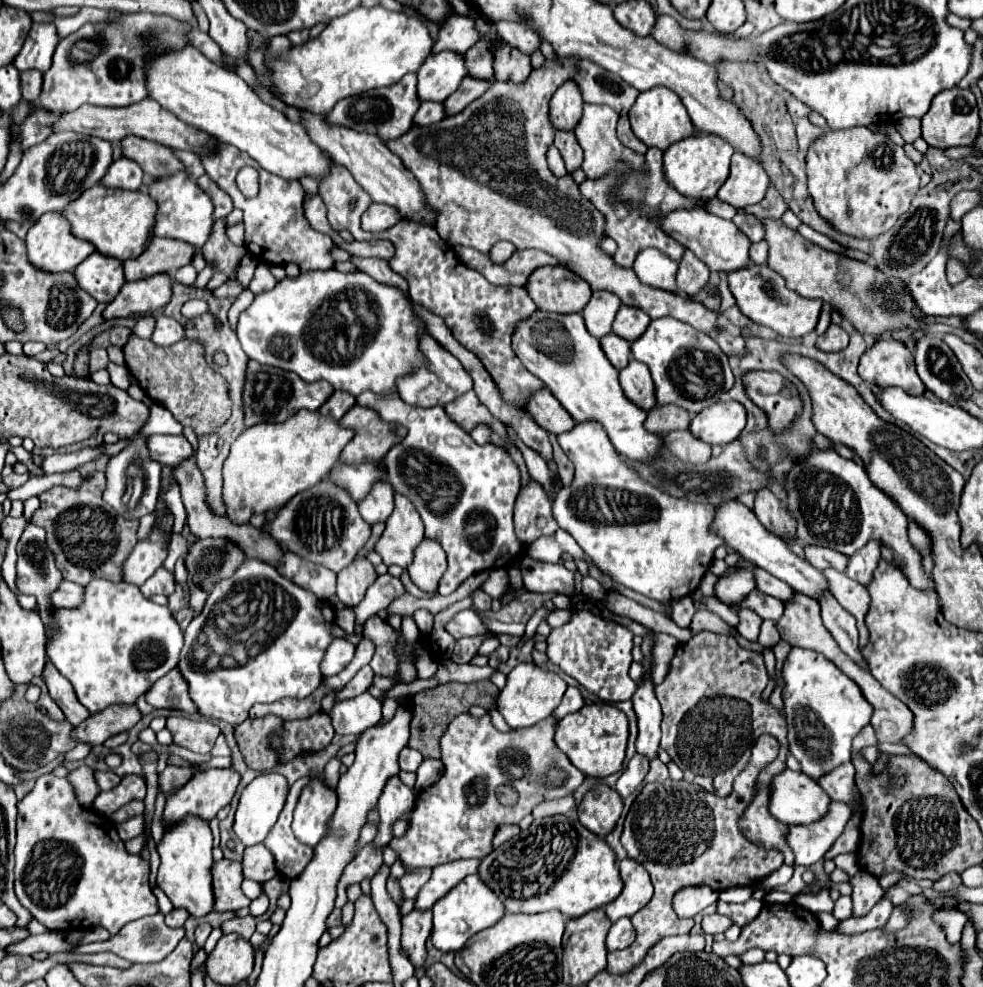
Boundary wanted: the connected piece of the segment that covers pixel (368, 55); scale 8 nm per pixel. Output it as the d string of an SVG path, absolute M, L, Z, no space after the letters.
M375 5L375 7L357 7L357 9L349 11L347 15L333 19L333 21L321 31L321 35L319 35L317 39L309 39L305 45L301 45L301 47L293 47L287 55L281 55L279 59L269 59L269 57L265 55L267 67L269 67L273 73L271 73L269 79L259 77L259 81L261 81L263 87L273 85L273 87L277 89L277 93L281 95L281 99L283 99L287 105L291 105L291 107L297 107L297 109L309 109L309 111L313 111L313 113L329 113L331 107L333 107L339 99L345 99L347 95L357 95L357 93L363 93L363 91L369 91L369 89L375 89L375 87L389 87L389 85L397 83L405 73L419 71L419 67L425 63L425 59L433 53L433 45L435 45L435 41L433 41L433 37L431 37L431 33L429 33L427 25L425 25L423 19L419 19L417 15L407 15L407 13L403 13L403 11L389 11L389 9L383 9L381 5Z

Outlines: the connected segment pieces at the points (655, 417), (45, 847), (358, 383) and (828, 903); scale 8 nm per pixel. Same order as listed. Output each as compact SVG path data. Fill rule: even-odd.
M667 405L667 407L653 407L645 419L645 427L651 433L667 435L675 429L687 429L687 423L691 421L691 415L683 411L681 407Z
M41 775L33 791L17 803L15 893L47 929L105 927L115 935L123 923L155 915L157 899L149 887L149 873L149 861L125 851L113 823L77 803L67 779Z
M337 269L301 271L297 277L281 279L271 291L255 295L255 301L239 315L237 323L239 343L249 359L293 371L307 383L323 379L335 389L347 391L355 397L363 391L373 391L377 395L397 393L397 381L401 377L407 377L427 365L427 357L419 349L419 339L425 333L427 325L417 315L415 305L405 291L387 283L379 283L363 271L343 273ZM331 327L335 327L335 339L329 343L321 333ZM275 337L289 337L291 345L277 347L273 343Z
M825 887L821 893L817 895L799 895L797 897L797 905L801 905L803 909L811 911L811 913L819 913L819 911L825 911L825 913L833 913L833 907L835 907L835 901L829 897L829 889Z

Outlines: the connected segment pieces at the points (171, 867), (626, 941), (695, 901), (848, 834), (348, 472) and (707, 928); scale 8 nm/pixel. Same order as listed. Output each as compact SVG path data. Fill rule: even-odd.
M187 815L179 823L167 825L163 839L157 845L161 855L161 865L157 873L157 885L171 899L173 907L185 907L191 917L207 915L213 909L213 891L211 891L211 847L213 835L209 823L197 815Z
M623 917L617 923L613 923L609 935L607 935L607 949L615 951L615 949L625 949L635 941L635 927L631 923L631 919Z
M683 887L673 897L672 905L679 918L694 918L705 907L715 903L719 899L719 893L711 887Z
M861 811L851 817L851 821L847 823L843 835L833 843L833 847L825 855L825 859L833 859L839 853L847 853L847 851L855 851L857 849L857 843L859 843L859 817L861 817Z
M363 463L363 465L337 465L329 473L329 477L341 487L345 487L355 501L359 501L363 499L363 495L367 495L367 491L377 479L385 477L385 473L375 463Z
M715 913L715 915L705 915L703 921L701 921L701 925L703 925L703 931L705 931L705 933L713 935L713 933L723 933L723 931L725 931L729 925L733 925L733 923L731 923L731 919Z

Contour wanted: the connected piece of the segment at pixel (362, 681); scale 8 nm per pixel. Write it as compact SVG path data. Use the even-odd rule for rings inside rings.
M365 665L365 667L359 669L357 675L337 693L337 699L347 699L347 697L355 697L355 695L365 693L365 691L373 685L373 677L375 677L375 673L371 671L369 665Z

